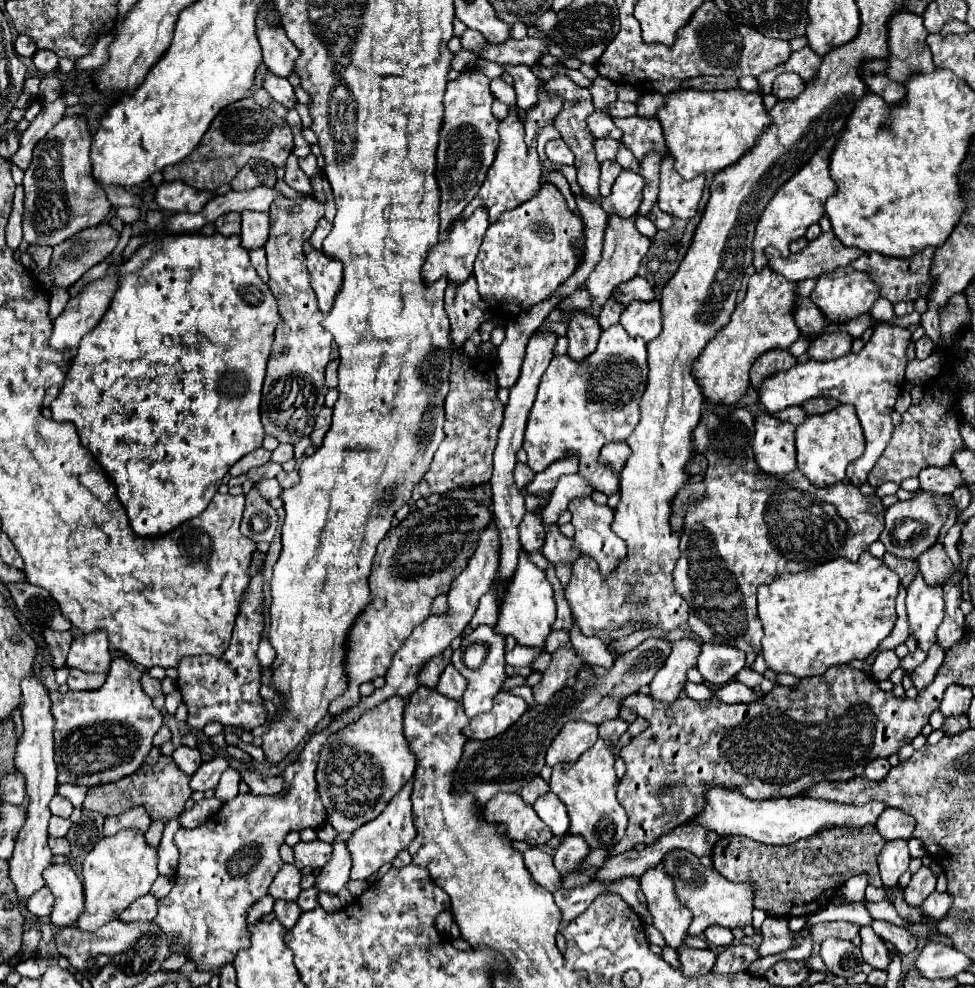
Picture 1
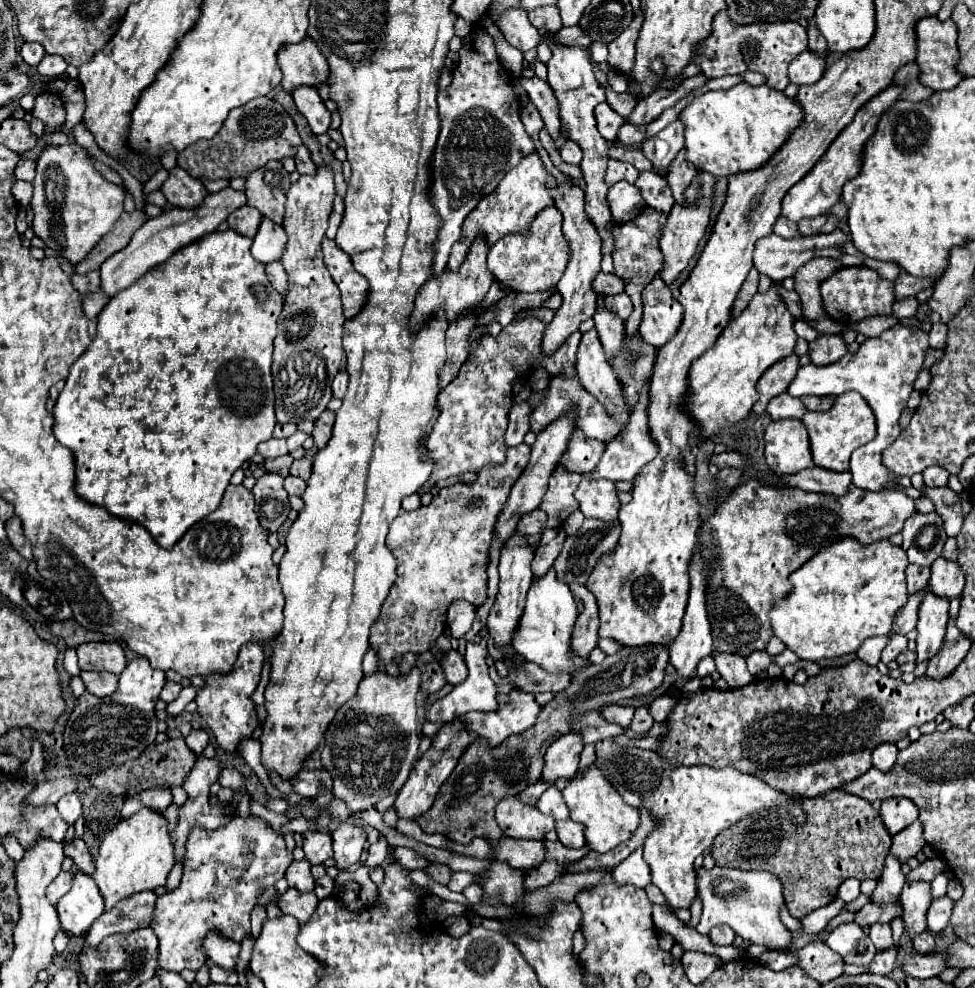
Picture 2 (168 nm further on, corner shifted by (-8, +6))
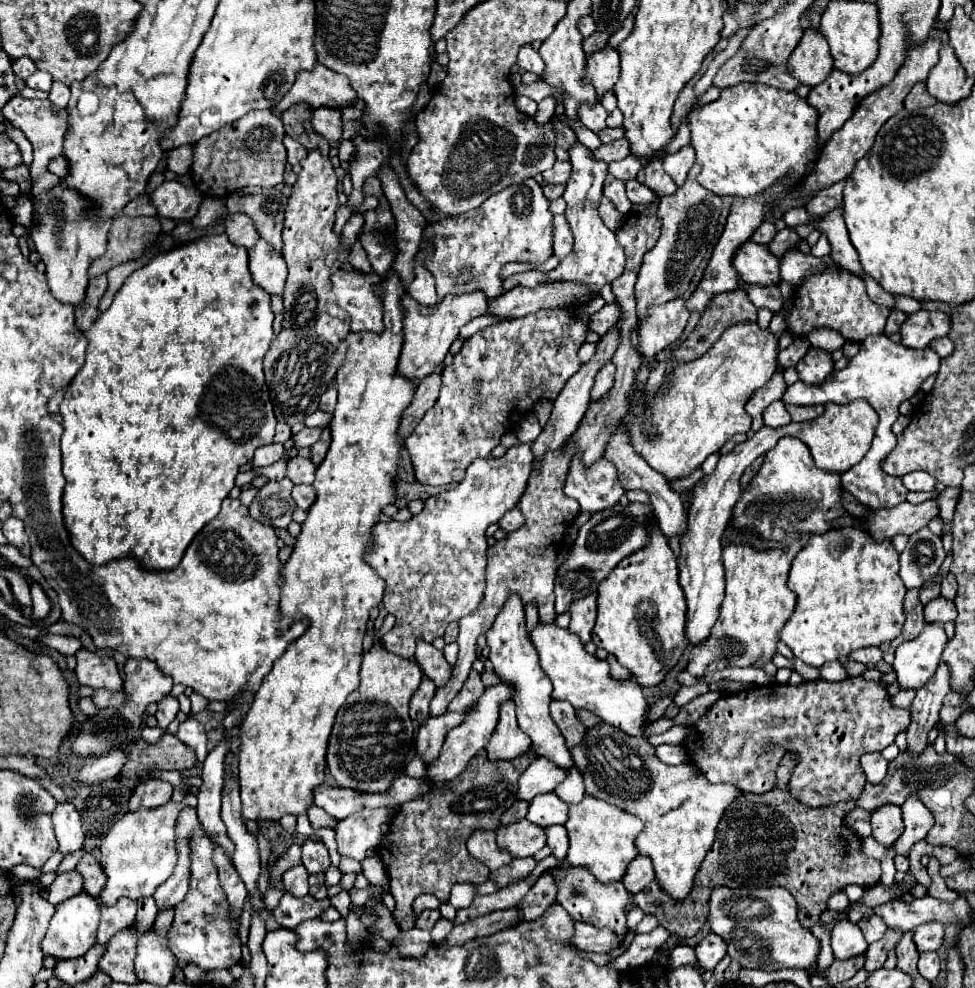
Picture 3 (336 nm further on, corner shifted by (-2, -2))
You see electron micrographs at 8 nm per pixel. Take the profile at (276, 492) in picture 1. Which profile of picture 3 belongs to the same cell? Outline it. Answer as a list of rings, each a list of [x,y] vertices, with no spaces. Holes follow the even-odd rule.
[[[295,485],[293,487],[293,499],[295,499],[297,507],[307,511],[315,501],[315,487],[313,485]]]

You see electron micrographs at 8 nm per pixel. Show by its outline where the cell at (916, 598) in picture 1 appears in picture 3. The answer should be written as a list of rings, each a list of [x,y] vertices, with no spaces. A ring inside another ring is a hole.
[[[927,623],[913,641],[903,641],[895,651],[893,669],[901,689],[921,689],[937,671],[947,635],[941,623]]]

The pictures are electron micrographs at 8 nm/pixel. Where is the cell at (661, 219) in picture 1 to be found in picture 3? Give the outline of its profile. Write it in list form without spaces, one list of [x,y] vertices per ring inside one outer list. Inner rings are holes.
[[[631,179],[625,185],[627,185],[627,197],[631,203],[643,203],[645,205],[645,203],[655,201],[655,193],[649,187],[645,187],[643,183]]]

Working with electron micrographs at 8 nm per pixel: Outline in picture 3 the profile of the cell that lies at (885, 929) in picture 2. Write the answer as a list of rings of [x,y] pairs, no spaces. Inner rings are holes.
[[[879,915],[863,917],[863,919],[859,919],[857,925],[859,925],[859,929],[863,931],[867,943],[879,941],[879,939],[885,935],[885,931],[887,931],[887,925],[885,925],[885,921],[883,921]]]

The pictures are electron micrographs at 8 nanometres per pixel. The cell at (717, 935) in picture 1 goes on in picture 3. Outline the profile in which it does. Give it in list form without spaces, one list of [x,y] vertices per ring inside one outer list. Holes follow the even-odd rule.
[[[709,933],[705,939],[701,939],[697,943],[695,953],[697,953],[699,965],[707,971],[713,971],[717,967],[717,963],[727,955],[727,947],[725,947],[725,941],[719,935]]]

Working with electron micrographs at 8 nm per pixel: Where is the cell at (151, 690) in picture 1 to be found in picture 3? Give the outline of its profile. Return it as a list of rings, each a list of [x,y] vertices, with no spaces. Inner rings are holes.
[[[171,695],[165,697],[165,699],[159,703],[159,709],[157,709],[157,713],[155,713],[157,725],[159,725],[161,729],[167,729],[167,725],[175,719],[177,711],[179,711],[179,701],[177,701],[175,697],[171,697]]]

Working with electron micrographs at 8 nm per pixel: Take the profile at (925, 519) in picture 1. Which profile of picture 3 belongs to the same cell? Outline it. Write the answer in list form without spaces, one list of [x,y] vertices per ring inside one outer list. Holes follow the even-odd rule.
[[[927,527],[913,533],[905,551],[901,553],[901,579],[905,583],[907,589],[921,589],[925,581],[929,581],[931,577],[935,577],[941,569],[945,561],[945,551],[943,551],[943,545],[941,545],[941,537],[933,535]]]

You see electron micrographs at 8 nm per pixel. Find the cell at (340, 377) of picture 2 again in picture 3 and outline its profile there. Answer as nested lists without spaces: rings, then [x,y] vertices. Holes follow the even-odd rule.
[[[329,387],[321,399],[319,399],[319,409],[325,411],[325,413],[333,413],[335,411],[335,405],[337,405],[337,389],[335,387]]]

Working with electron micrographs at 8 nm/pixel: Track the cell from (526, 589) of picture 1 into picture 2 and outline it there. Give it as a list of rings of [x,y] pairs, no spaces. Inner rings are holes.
[[[551,567],[551,571],[543,575],[543,579],[533,579],[531,583],[525,611],[513,633],[513,647],[519,655],[523,655],[527,661],[541,665],[545,671],[551,671],[551,673],[567,671],[569,675],[575,675],[579,669],[591,665],[589,661],[583,663],[581,659],[571,657],[569,639],[571,639],[575,619],[577,619],[577,607],[575,607],[573,595],[567,585],[559,583],[555,569]]]

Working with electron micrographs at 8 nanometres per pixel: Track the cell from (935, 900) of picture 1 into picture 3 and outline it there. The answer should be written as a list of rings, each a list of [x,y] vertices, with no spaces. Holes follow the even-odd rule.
[[[925,923],[921,927],[915,927],[913,931],[913,943],[917,945],[917,951],[937,951],[943,941],[943,925],[941,923]]]

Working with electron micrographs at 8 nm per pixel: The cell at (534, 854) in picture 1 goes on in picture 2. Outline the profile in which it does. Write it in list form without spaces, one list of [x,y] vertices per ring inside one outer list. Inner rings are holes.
[[[503,835],[499,841],[491,841],[491,845],[495,847],[495,859],[505,859],[515,869],[537,867],[543,861],[543,855],[547,855],[543,841],[533,839],[511,839]]]

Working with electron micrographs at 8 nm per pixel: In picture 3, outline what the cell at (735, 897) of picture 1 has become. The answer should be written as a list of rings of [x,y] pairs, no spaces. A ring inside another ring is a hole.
[[[717,887],[711,893],[709,925],[731,947],[731,959],[747,969],[777,971],[785,967],[809,969],[817,965],[819,939],[797,919],[797,903],[783,887],[761,887],[755,891]]]

